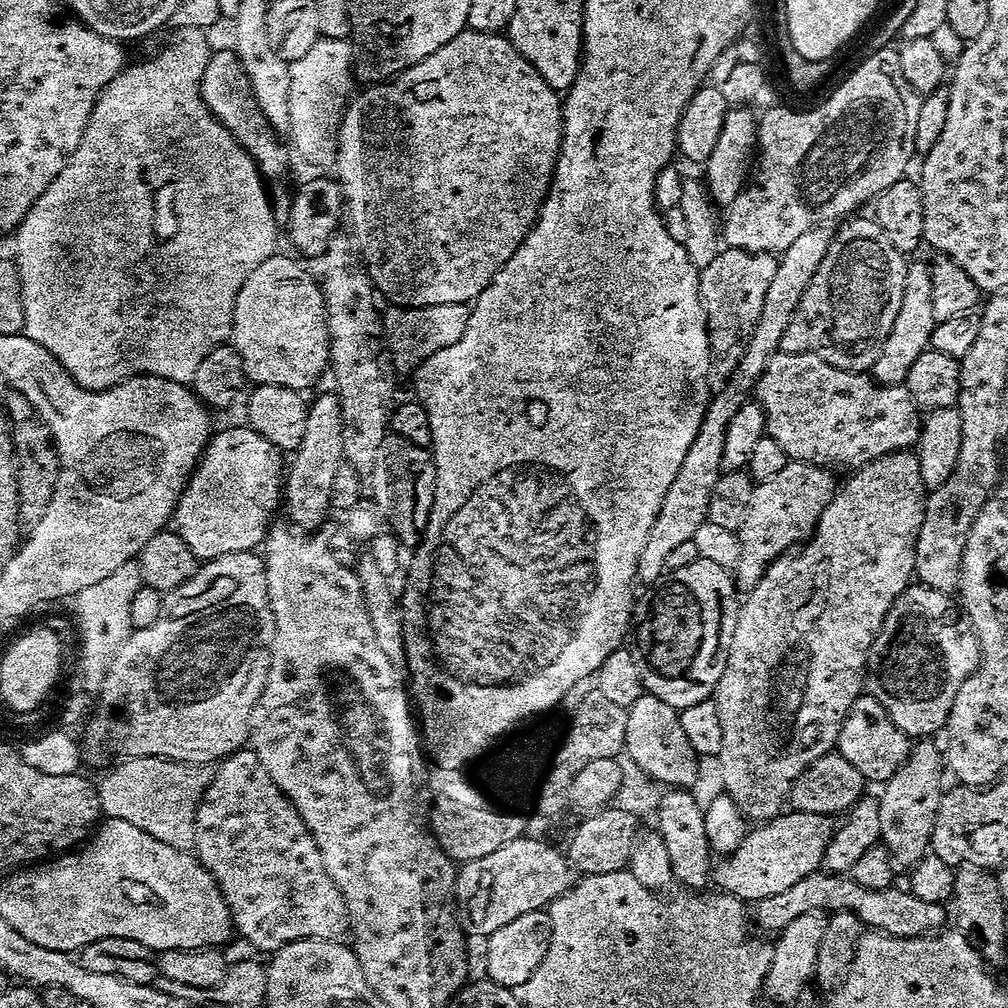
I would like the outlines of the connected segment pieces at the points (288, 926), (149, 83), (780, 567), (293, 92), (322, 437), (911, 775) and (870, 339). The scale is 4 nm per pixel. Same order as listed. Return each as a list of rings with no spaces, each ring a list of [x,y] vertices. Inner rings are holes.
[[[241,746],[229,753],[228,756],[223,757],[215,765],[212,780],[200,795],[200,802],[196,805],[194,855],[200,861],[201,866],[212,875],[212,880],[216,883],[216,889],[219,890],[225,906],[228,908],[235,935],[237,937],[240,935],[242,939],[249,940],[254,947],[261,948],[265,954],[271,954],[277,948],[281,948],[283,944],[289,944],[295,940],[340,940],[349,935],[346,902],[342,898],[338,886],[334,886],[330,874],[326,874],[326,866],[322,862],[320,851],[306,826],[306,822],[302,822],[298,810],[290,803],[287,794],[274,782],[274,778],[270,778],[270,774],[266,774],[266,770],[260,764],[260,759],[257,758],[251,747]]]
[[[183,27],[173,34],[168,48],[162,49],[153,60],[144,60],[141,64],[129,63],[120,69],[105,88],[100,89],[100,96],[92,107],[92,113],[88,115],[84,133],[72,151],[72,157],[64,163],[58,178],[54,178],[54,182],[50,182],[50,186],[46,186],[43,194],[36,199],[34,206],[30,206],[24,221],[14,232],[14,263],[20,275],[24,303],[23,335],[50,350],[50,354],[56,356],[58,363],[70,373],[74,382],[91,392],[113,388],[132,376],[160,376],[163,380],[173,380],[179,384],[191,382],[202,358],[206,358],[214,346],[225,343],[231,337],[235,299],[242,284],[250,272],[257,269],[260,262],[270,258],[278,248],[278,221],[272,212],[269,189],[256,167],[256,161],[219,122],[204,125],[204,119],[210,116],[204,106],[204,99],[200,97],[200,79],[204,76],[206,59],[205,33],[199,28]],[[204,136],[208,140],[216,136],[216,144],[207,144]]]
[[[915,451],[887,452],[884,456],[876,457],[875,460],[861,463],[856,470],[857,472],[845,484],[843,481],[839,485],[836,495],[832,497],[832,501],[824,507],[822,514],[816,519],[816,526],[813,528],[811,536],[803,541],[802,547],[799,550],[789,550],[783,556],[777,556],[762,574],[760,581],[754,587],[747,589],[745,596],[748,597],[742,600],[735,613],[735,615],[737,614],[736,621],[733,624],[731,621],[730,624],[722,678],[714,693],[714,699],[718,706],[718,718],[722,718],[722,746],[718,763],[720,763],[720,780],[724,783],[723,791],[730,798],[734,798],[740,811],[752,822],[771,820],[773,816],[777,815],[782,808],[780,803],[785,803],[788,789],[796,780],[797,774],[807,768],[809,764],[813,764],[817,757],[825,756],[827,752],[835,749],[836,739],[842,730],[842,722],[846,718],[850,706],[857,696],[861,695],[866,684],[864,663],[869,663],[870,660],[872,637],[880,629],[884,615],[890,610],[894,598],[898,598],[898,594],[908,587],[916,571],[916,543],[918,542],[918,530],[922,526],[924,517],[926,489],[922,482]]]
[[[321,37],[301,58],[289,63],[290,122],[288,138],[293,148],[316,170],[328,170],[335,165],[336,133],[347,107],[352,89],[352,42],[347,39]]]
[[[335,391],[324,392],[316,401],[308,404],[306,430],[302,433],[302,442],[298,442],[295,452],[291,453],[286,464],[286,475],[282,480],[282,508],[297,529],[316,530],[321,527],[324,515],[330,512],[332,499],[330,486],[334,483],[334,474],[338,466],[345,463],[342,450],[342,414],[340,399]]]
[[[920,738],[909,747],[908,756],[900,763],[894,775],[883,781],[881,792],[878,792],[880,805],[878,806],[878,822],[880,823],[880,840],[887,848],[891,859],[897,865],[911,866],[929,851],[932,842],[933,822],[940,805],[942,787],[940,779],[946,776],[946,760],[942,755],[942,748],[935,744],[935,739]]]
[[[860,216],[857,220],[850,219],[854,218],[845,219],[845,224],[840,229],[835,229],[822,262],[818,262],[814,276],[810,278],[810,286],[806,286],[802,294],[799,311],[809,323],[815,343],[821,344],[819,347],[826,362],[851,372],[867,373],[874,366],[882,350],[882,342],[886,342],[890,326],[894,326],[898,306],[902,304],[906,256],[897,250],[890,238],[886,238],[882,226],[878,226],[874,218],[868,217],[867,220],[866,217]]]

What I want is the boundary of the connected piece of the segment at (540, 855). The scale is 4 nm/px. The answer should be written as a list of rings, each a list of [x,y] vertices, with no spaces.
[[[530,834],[511,839],[482,858],[465,861],[454,878],[457,919],[472,937],[486,938],[522,914],[541,911],[561,896],[574,880],[567,855]]]

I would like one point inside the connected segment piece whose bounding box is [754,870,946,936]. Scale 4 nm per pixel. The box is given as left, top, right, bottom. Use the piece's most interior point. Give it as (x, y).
(890, 910)

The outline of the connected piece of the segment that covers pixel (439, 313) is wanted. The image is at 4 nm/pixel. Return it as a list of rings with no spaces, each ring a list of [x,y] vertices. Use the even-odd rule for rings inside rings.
[[[446,302],[438,306],[422,306],[421,308],[401,308],[399,306],[385,307],[382,312],[384,322],[384,338],[388,342],[388,351],[392,353],[392,359],[397,369],[415,369],[420,361],[430,354],[458,342],[466,330],[468,304],[458,302]]]

